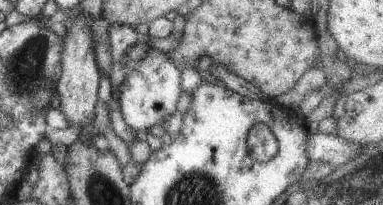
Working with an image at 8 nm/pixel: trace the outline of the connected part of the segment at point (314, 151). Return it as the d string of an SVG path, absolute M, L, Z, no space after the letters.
M319 132L309 134L306 140L306 155L308 160L324 162L332 168L352 161L367 146L352 143L337 135L324 135Z

